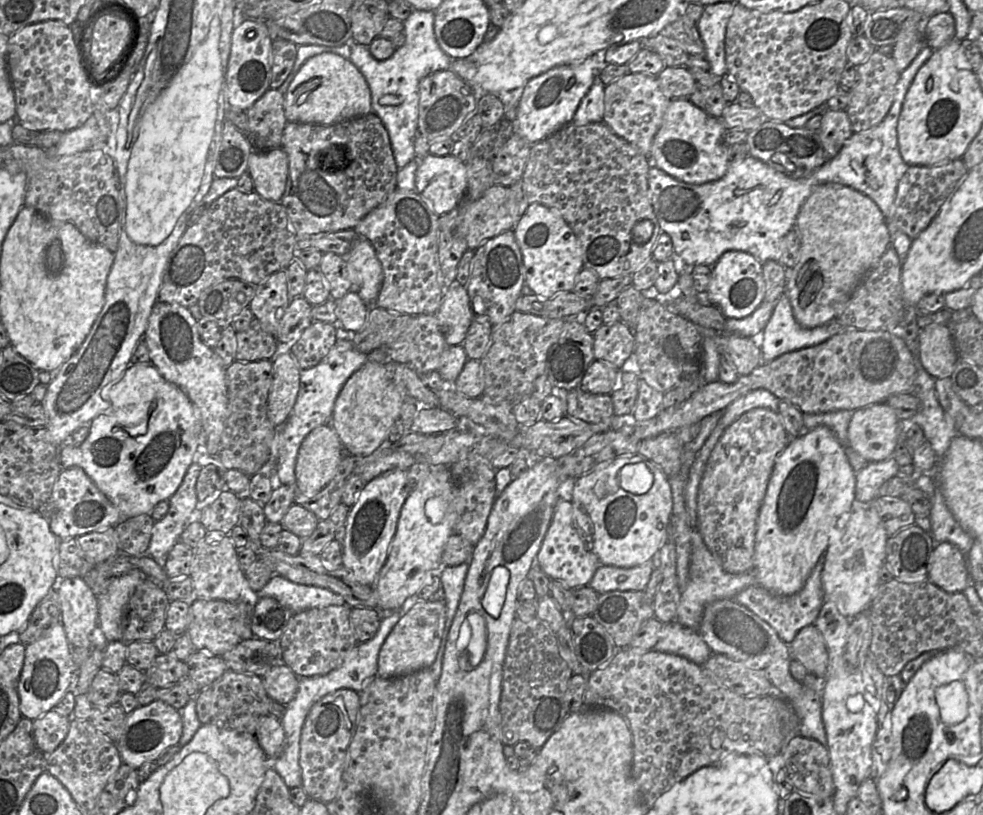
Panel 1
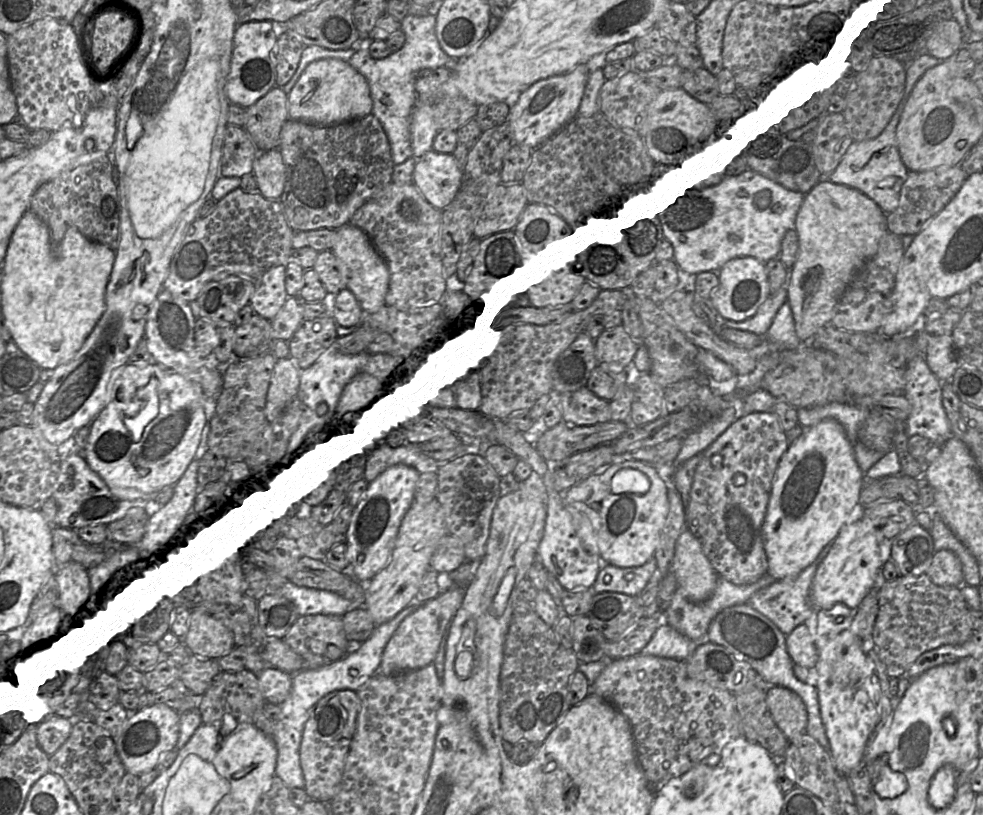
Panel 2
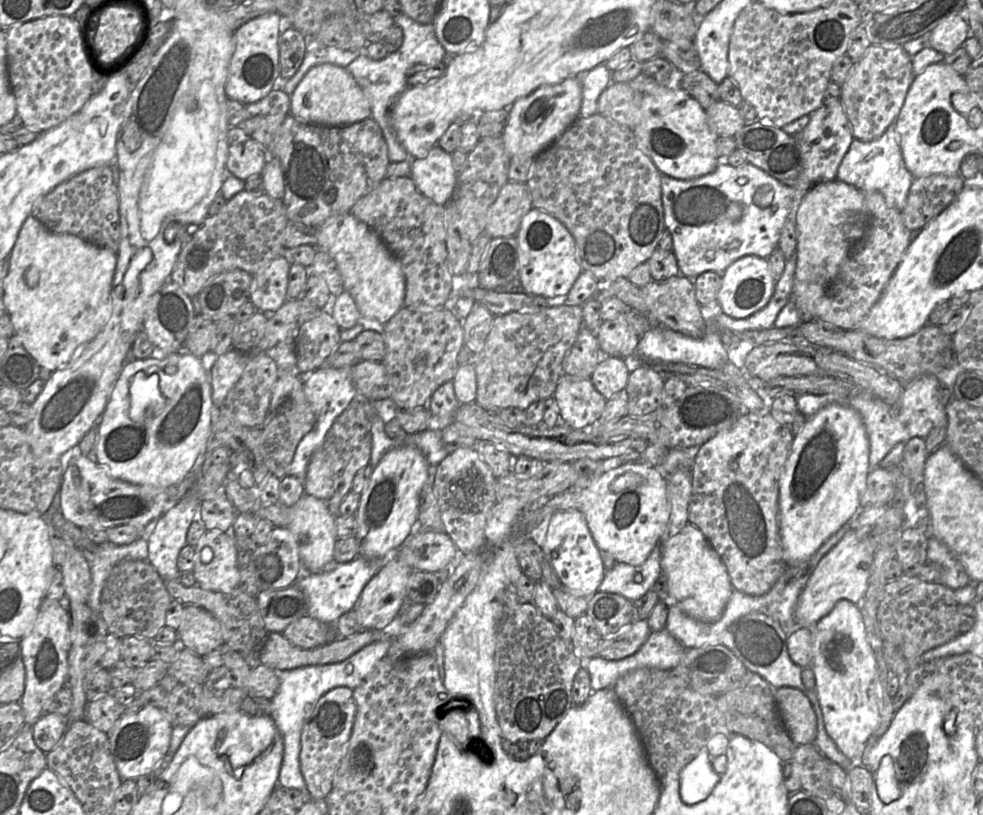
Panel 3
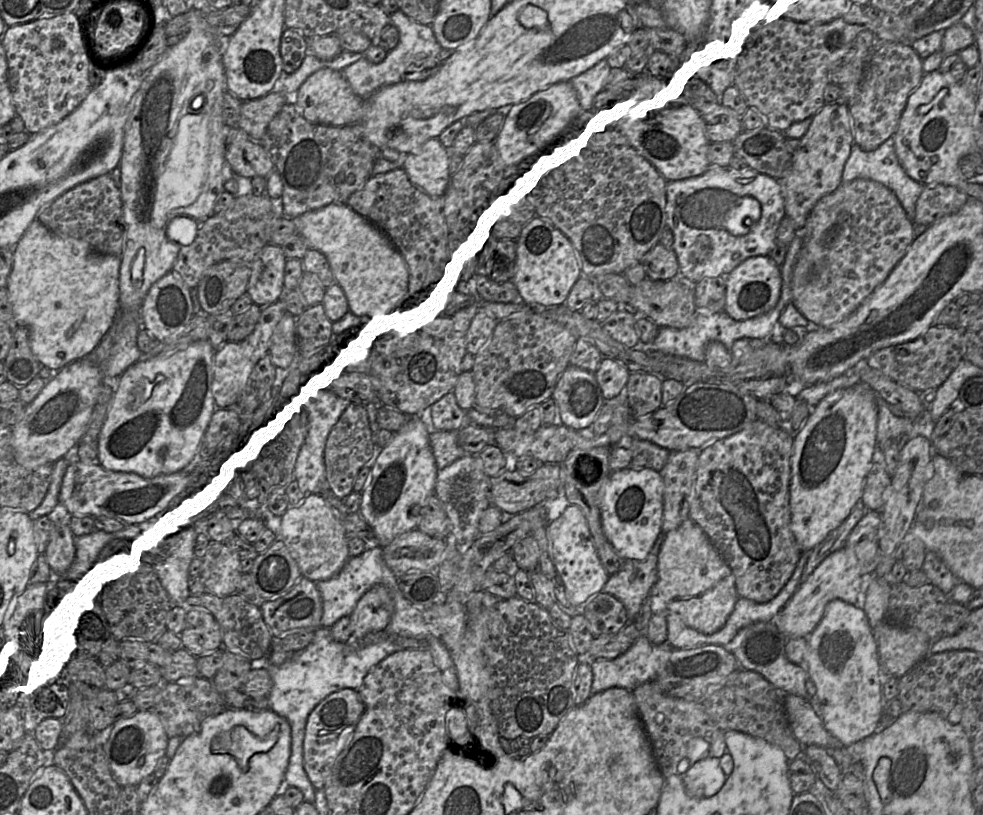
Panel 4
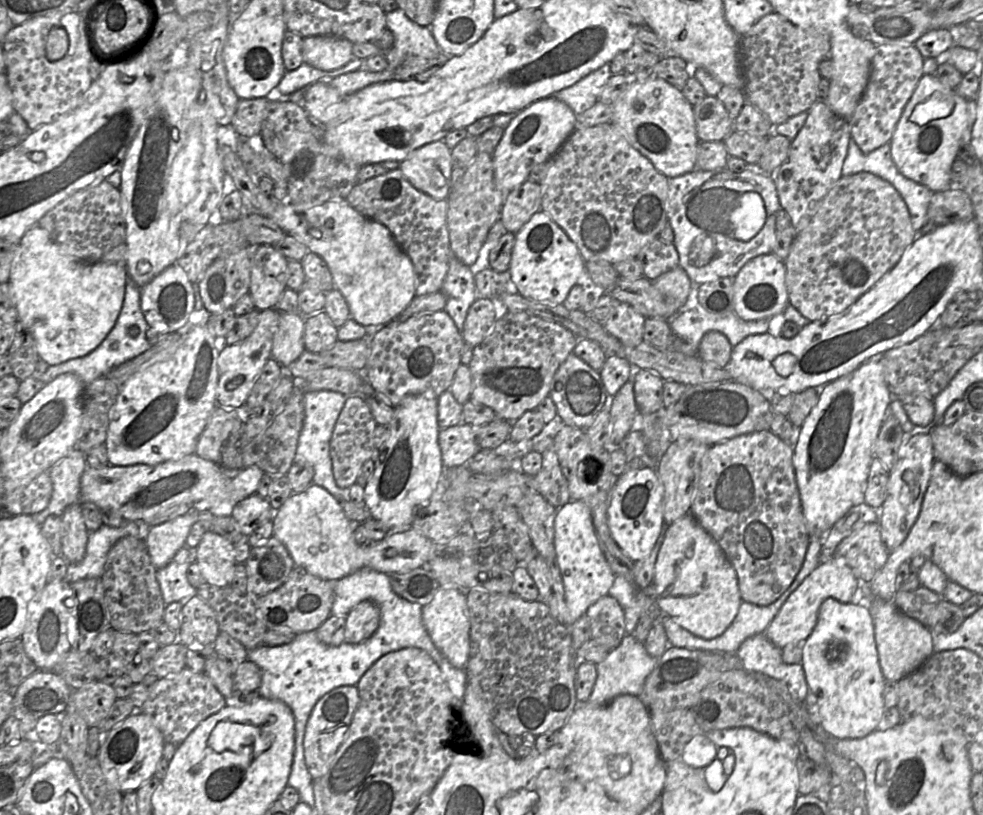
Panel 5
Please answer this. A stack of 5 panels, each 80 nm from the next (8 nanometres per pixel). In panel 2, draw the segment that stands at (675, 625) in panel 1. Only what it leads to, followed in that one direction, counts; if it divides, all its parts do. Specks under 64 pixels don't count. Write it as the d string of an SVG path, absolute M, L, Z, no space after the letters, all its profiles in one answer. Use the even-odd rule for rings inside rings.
M662 620L650 642L639 654L687 660L697 646L698 642L687 638Z

